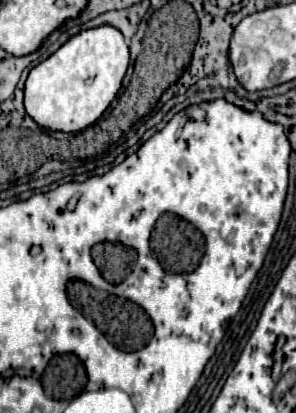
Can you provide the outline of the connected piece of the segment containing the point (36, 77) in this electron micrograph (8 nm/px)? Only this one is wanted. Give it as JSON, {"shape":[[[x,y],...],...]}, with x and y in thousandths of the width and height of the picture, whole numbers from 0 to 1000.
{"shape":[[[378,61],[243,85],[162,143],[108,162],[81,206],[88,274],[169,317],[277,317],[311,303],[385,245],[432,167],[432,109]]]}

